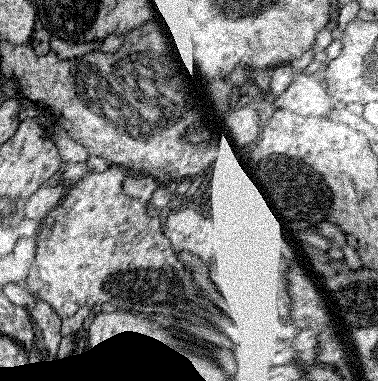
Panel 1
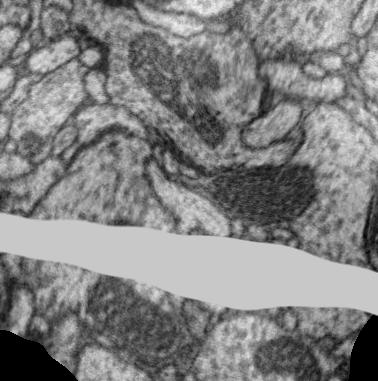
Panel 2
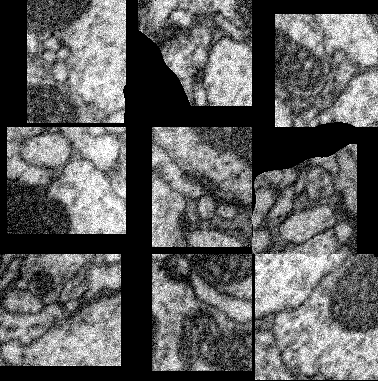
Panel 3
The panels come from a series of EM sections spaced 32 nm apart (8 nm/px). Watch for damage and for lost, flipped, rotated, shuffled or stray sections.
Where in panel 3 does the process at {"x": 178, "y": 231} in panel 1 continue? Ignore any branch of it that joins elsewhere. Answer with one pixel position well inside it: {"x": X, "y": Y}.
{"x": 345, "y": 26}

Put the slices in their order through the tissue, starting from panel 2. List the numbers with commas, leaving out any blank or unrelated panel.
2, 3, 1

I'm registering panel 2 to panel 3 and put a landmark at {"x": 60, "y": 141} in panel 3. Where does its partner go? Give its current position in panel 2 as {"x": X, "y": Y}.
{"x": 287, "y": 106}

